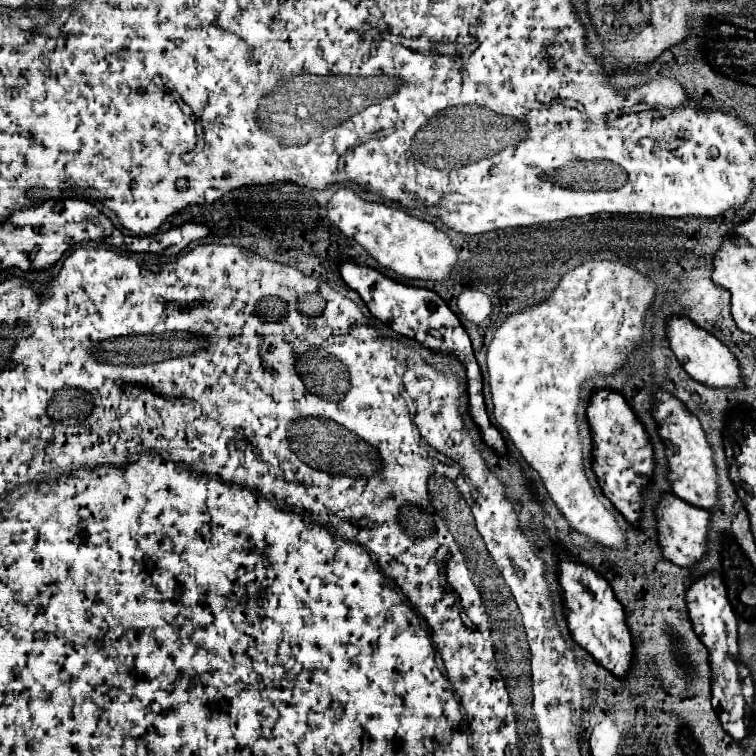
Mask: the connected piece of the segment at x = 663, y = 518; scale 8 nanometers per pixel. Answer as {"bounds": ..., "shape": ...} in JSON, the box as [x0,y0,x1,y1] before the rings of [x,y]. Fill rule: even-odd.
{"bounds":[654,494,708,566],"shape":[[[664,494],[660,502],[654,506],[654,516],[658,522],[658,546],[662,556],[678,566],[690,566],[702,558],[706,552],[706,526],[708,526],[708,512],[700,510],[674,494]]]}

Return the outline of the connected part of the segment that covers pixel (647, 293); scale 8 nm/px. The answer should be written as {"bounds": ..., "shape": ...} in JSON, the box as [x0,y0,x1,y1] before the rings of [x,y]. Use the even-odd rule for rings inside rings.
{"bounds":[488,260,656,550],"shape":[[[590,260],[570,270],[546,302],[506,318],[488,348],[496,422],[540,474],[548,494],[572,528],[602,546],[618,550],[626,550],[626,536],[586,480],[576,406],[580,384],[596,374],[614,374],[644,338],[642,324],[654,294],[656,284],[640,276],[638,270],[620,262]]]}

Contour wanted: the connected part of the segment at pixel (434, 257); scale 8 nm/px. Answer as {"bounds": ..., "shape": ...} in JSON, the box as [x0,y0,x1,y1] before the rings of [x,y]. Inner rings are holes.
{"bounds":[328,188,456,282],"shape":[[[350,188],[336,190],[328,202],[328,218],[336,228],[340,228],[348,238],[354,238],[372,258],[376,258],[380,266],[394,270],[398,276],[438,282],[448,280],[456,266],[456,248],[434,224],[408,216],[398,208],[366,202]]]}

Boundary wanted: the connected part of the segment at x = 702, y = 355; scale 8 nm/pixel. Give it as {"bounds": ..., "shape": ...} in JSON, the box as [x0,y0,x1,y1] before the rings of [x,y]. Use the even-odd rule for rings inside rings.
{"bounds":[666,316,744,388],"shape":[[[670,316],[666,322],[666,338],[668,344],[672,348],[672,352],[676,354],[678,362],[682,364],[682,368],[698,382],[712,386],[712,388],[744,388],[744,380],[742,380],[742,372],[738,368],[738,360],[732,356],[732,352],[728,352],[728,348],[724,344],[720,344],[718,338],[714,338],[710,332],[706,332],[704,328],[696,326],[690,318],[684,316]]]}

